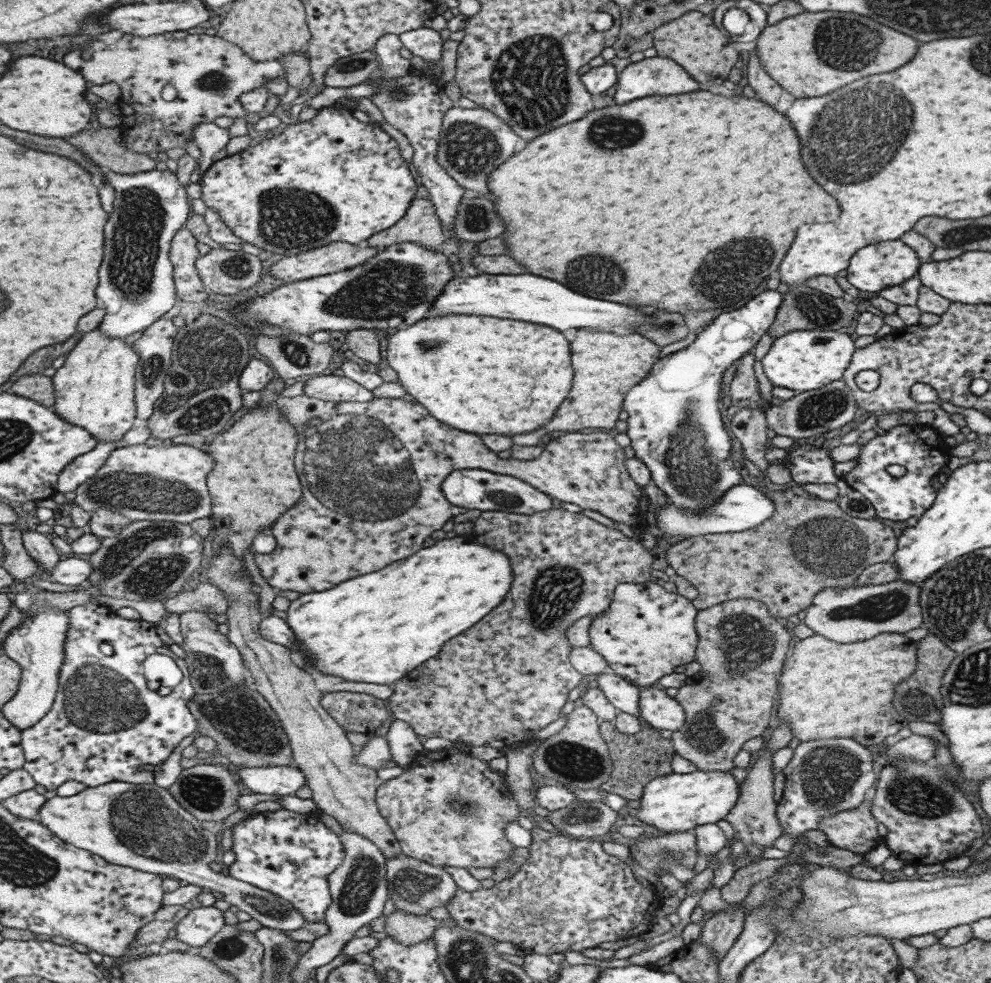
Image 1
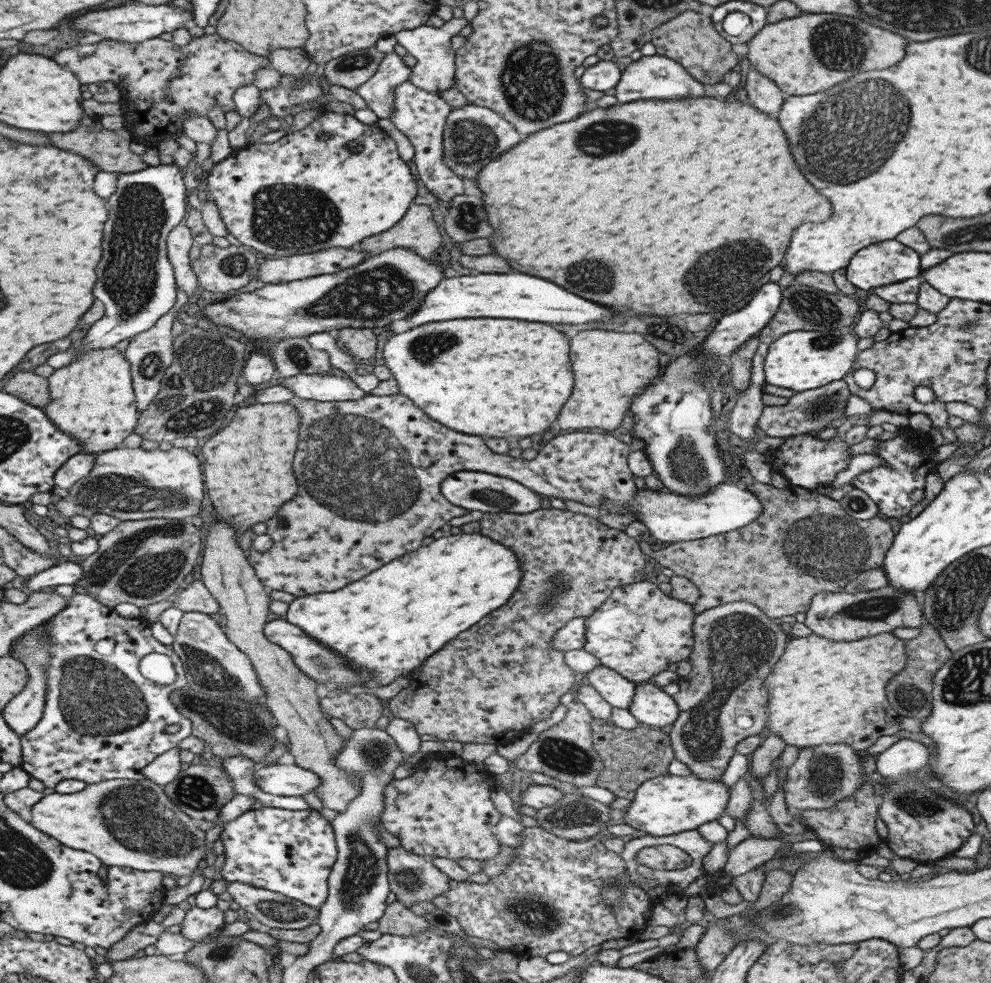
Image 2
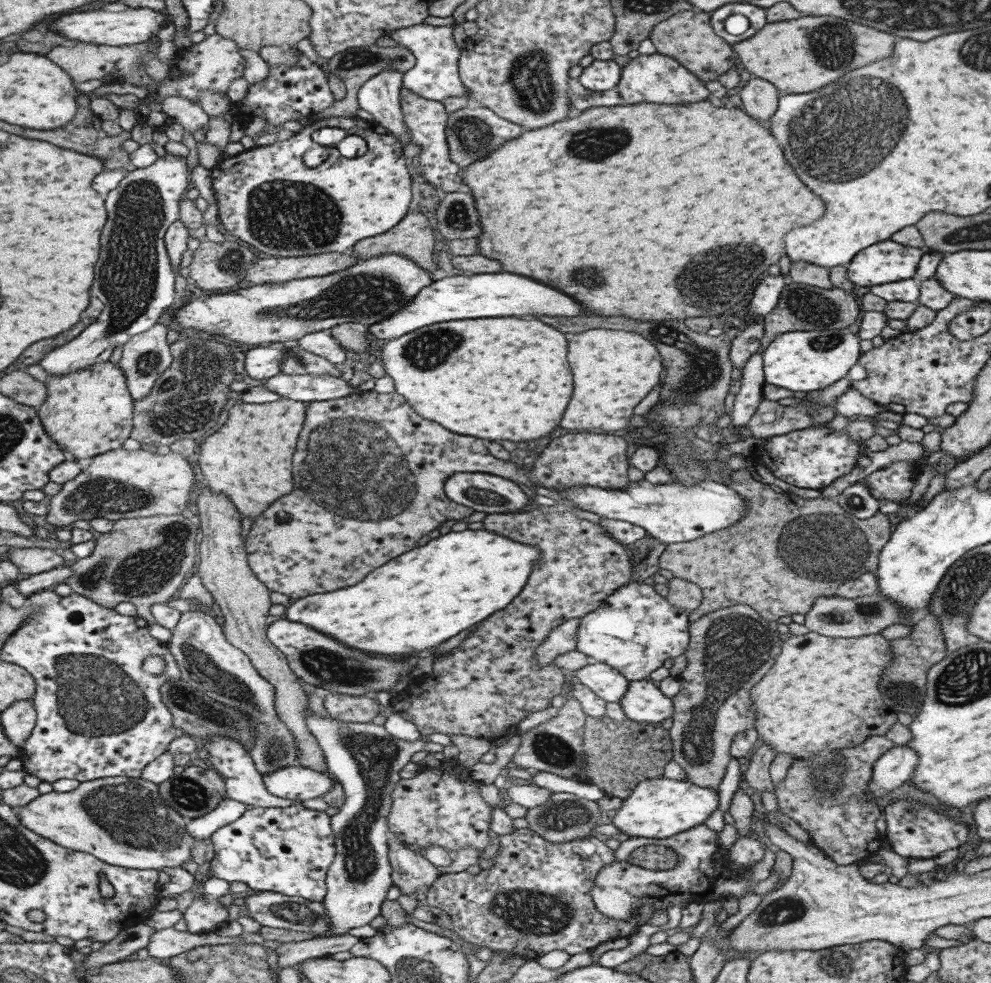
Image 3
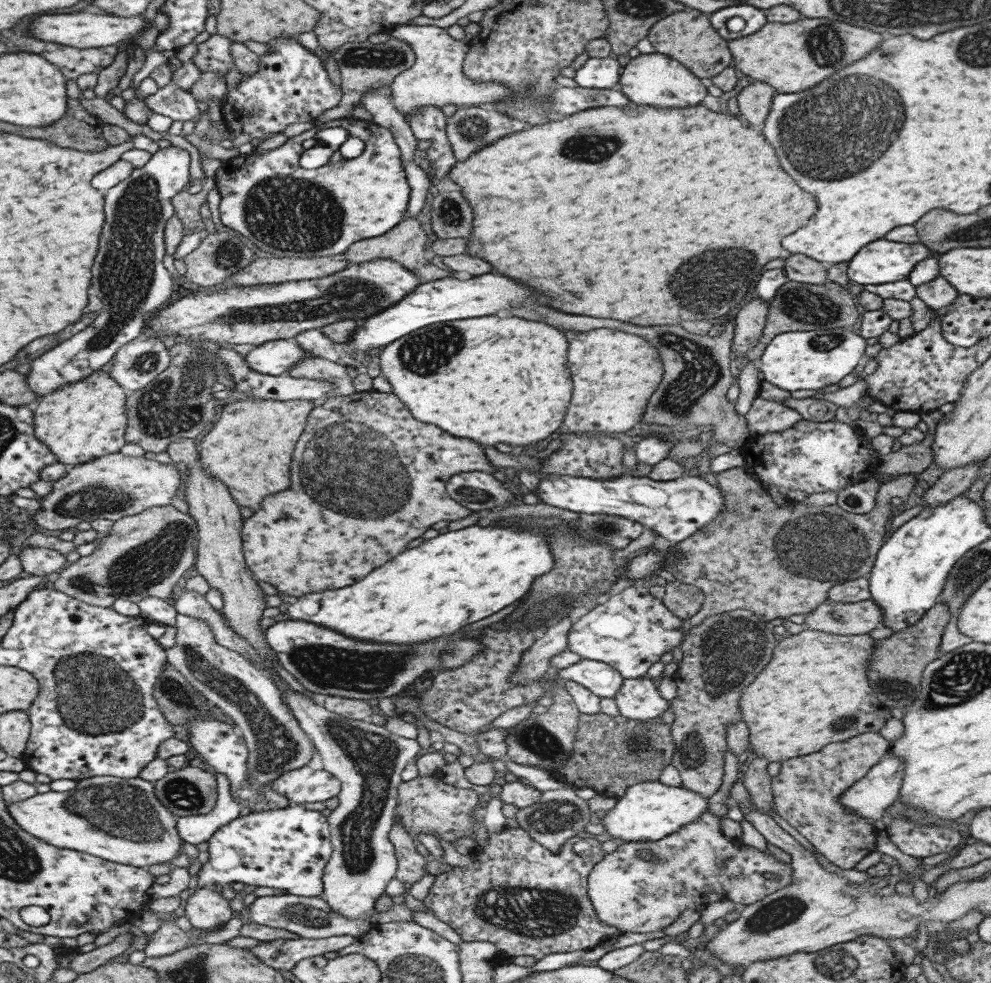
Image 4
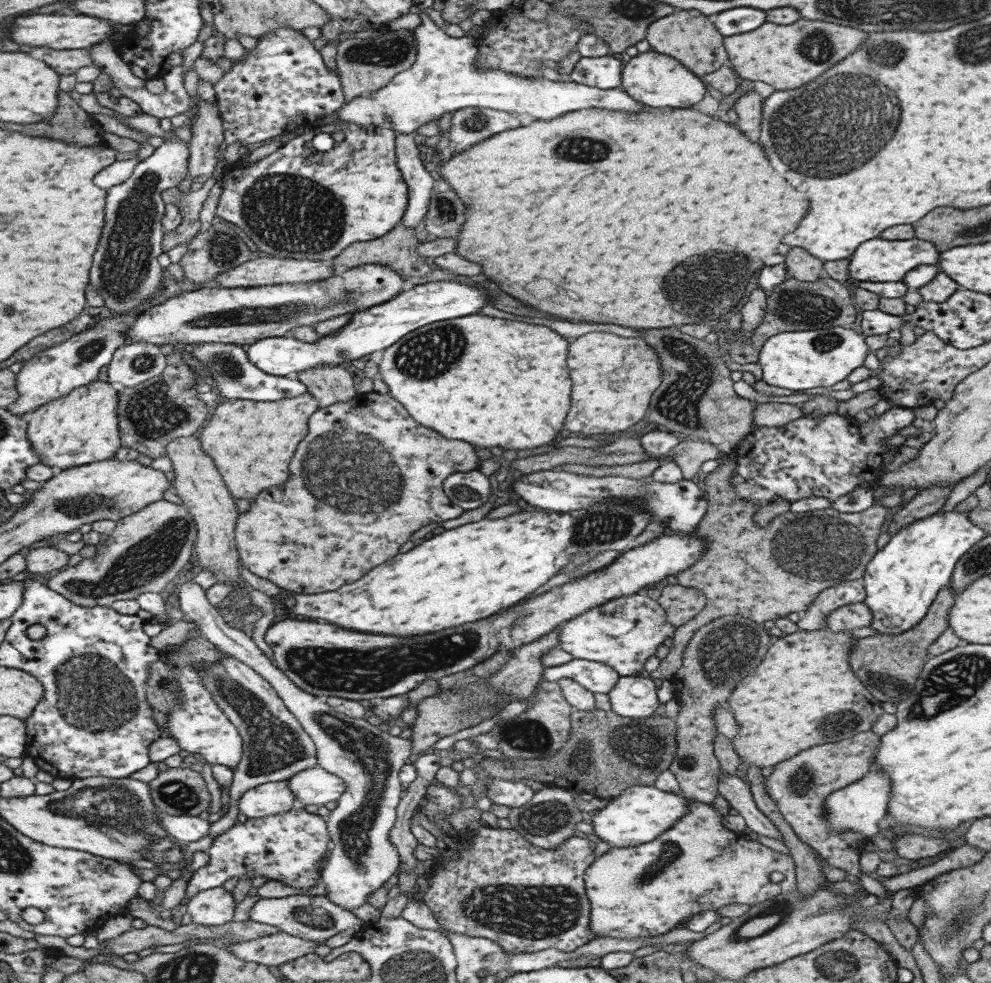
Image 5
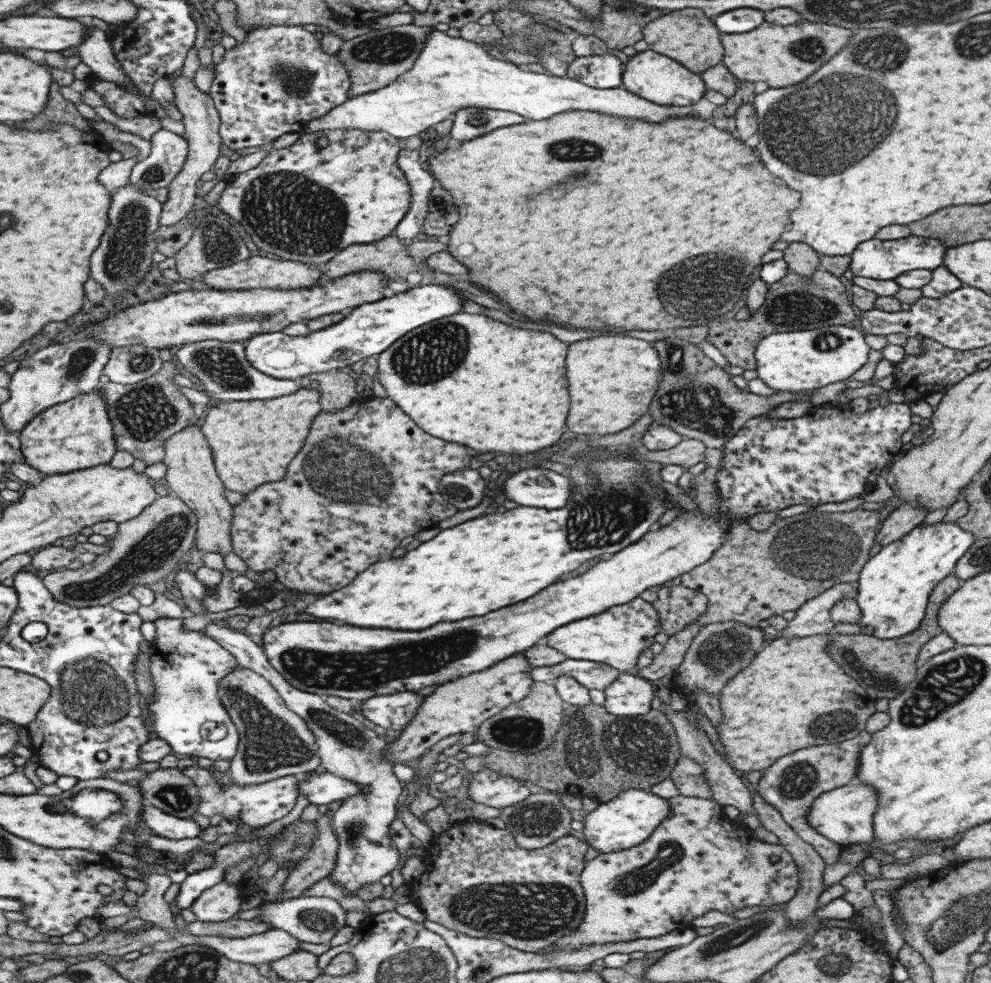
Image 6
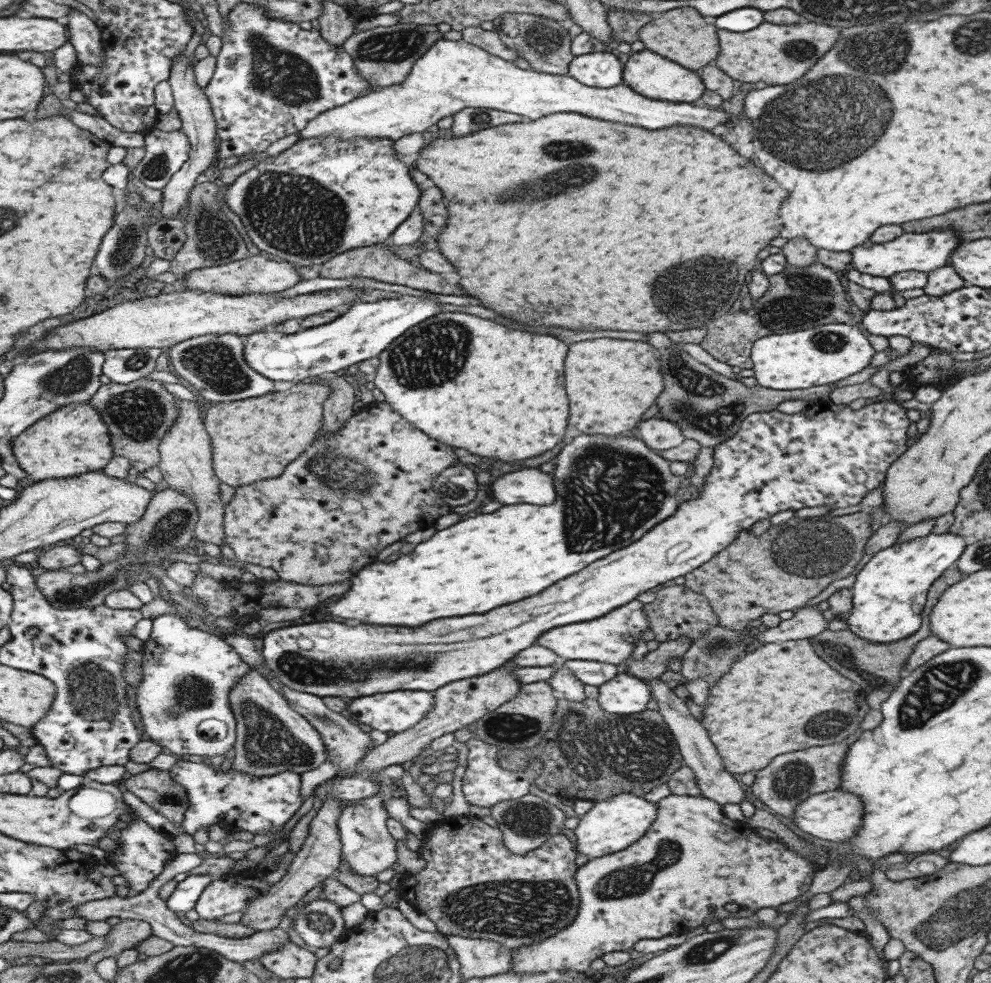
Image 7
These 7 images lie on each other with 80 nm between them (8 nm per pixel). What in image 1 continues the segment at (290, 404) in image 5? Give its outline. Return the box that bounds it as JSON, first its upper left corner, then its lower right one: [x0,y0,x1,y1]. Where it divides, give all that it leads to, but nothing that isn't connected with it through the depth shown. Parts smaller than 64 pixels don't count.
[205,404,301,561]

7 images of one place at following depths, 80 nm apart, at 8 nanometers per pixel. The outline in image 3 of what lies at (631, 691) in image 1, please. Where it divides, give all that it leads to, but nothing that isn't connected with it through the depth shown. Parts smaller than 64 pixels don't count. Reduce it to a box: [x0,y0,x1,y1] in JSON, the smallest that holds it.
[573,661,629,703]

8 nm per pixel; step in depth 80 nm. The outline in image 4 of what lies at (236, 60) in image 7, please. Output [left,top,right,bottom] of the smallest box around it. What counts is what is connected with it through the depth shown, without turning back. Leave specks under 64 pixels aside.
[220,36,340,143]

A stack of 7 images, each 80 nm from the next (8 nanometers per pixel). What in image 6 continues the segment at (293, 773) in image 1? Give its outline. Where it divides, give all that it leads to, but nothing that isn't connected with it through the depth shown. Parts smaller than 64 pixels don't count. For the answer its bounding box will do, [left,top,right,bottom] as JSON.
[298,771,360,804]

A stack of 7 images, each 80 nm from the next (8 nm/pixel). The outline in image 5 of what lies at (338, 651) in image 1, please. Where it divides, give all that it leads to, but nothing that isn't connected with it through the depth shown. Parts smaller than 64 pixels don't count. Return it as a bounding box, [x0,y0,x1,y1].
[292,501,651,636]

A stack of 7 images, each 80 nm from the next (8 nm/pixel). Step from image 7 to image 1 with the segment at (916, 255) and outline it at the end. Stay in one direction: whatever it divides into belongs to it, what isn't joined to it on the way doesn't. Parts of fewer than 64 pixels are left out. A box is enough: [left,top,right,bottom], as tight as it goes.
[845,239,919,293]

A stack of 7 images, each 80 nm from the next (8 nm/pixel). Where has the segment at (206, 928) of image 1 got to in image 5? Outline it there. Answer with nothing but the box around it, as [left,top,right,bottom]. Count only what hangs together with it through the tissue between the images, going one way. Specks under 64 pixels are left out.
[185,887,235,926]

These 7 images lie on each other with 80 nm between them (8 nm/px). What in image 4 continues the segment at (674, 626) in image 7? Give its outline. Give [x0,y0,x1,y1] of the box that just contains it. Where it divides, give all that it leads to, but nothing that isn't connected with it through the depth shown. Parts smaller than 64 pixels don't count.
[661,580,704,620]

